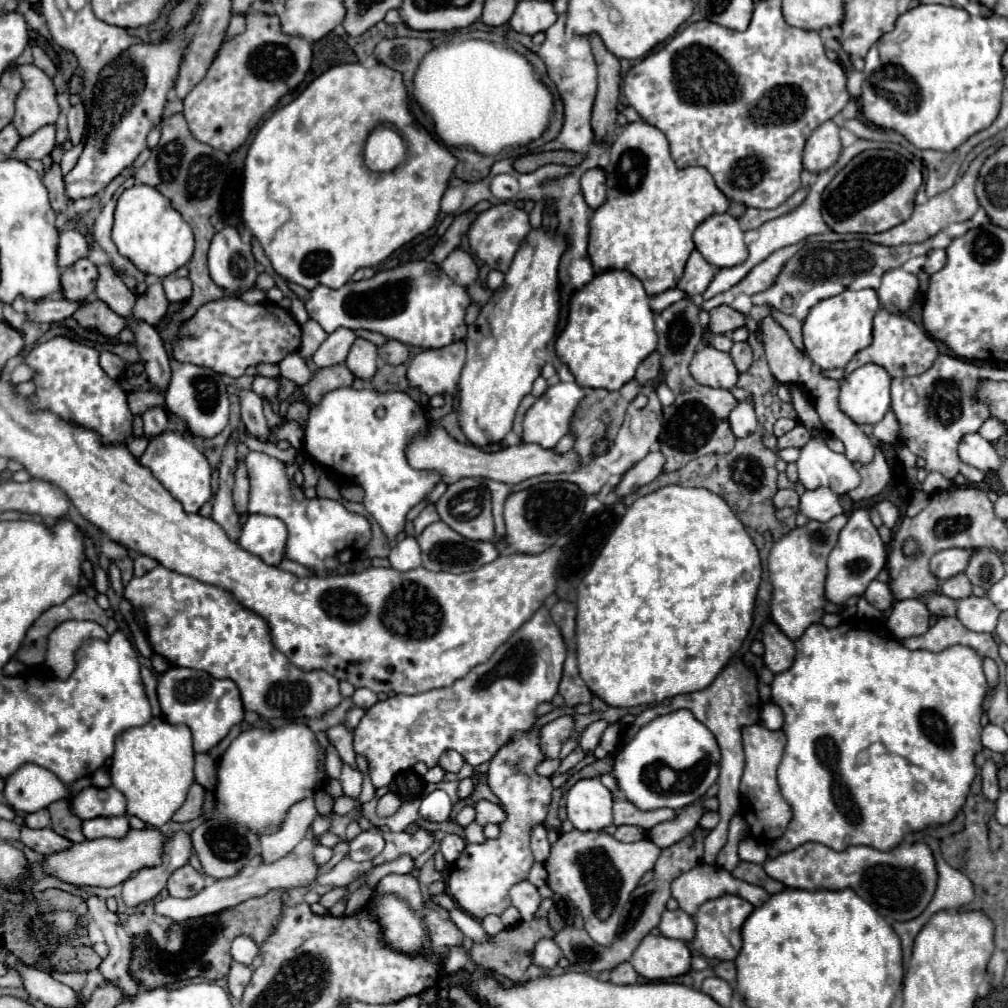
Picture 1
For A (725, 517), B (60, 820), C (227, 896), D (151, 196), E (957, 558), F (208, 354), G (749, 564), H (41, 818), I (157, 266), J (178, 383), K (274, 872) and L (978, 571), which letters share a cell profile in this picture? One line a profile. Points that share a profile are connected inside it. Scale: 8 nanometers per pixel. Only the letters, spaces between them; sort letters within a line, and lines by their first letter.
A G
B
C K
D I
E
F
H
J
L

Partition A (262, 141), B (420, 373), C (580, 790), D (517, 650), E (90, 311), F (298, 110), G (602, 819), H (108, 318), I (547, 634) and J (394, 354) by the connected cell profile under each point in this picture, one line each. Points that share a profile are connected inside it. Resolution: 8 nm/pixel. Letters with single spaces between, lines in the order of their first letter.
A F
B
C G
D I
E H
J

